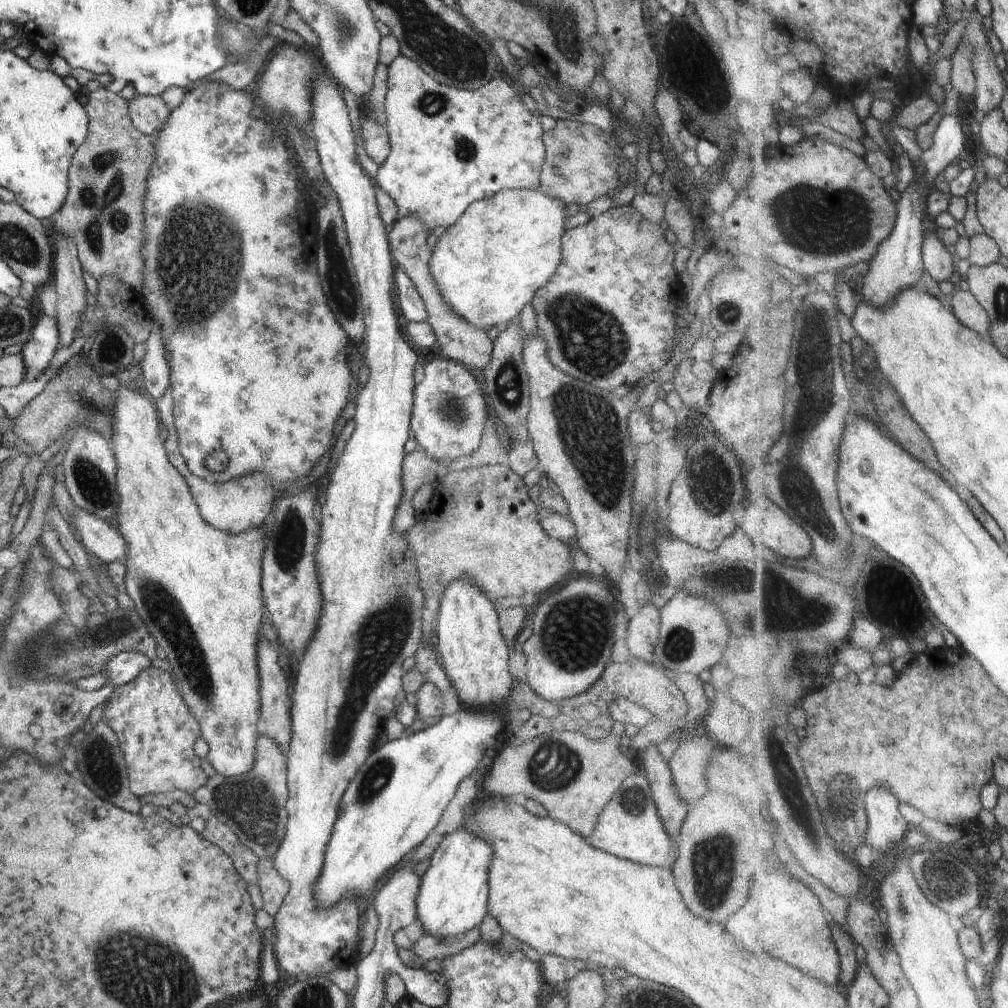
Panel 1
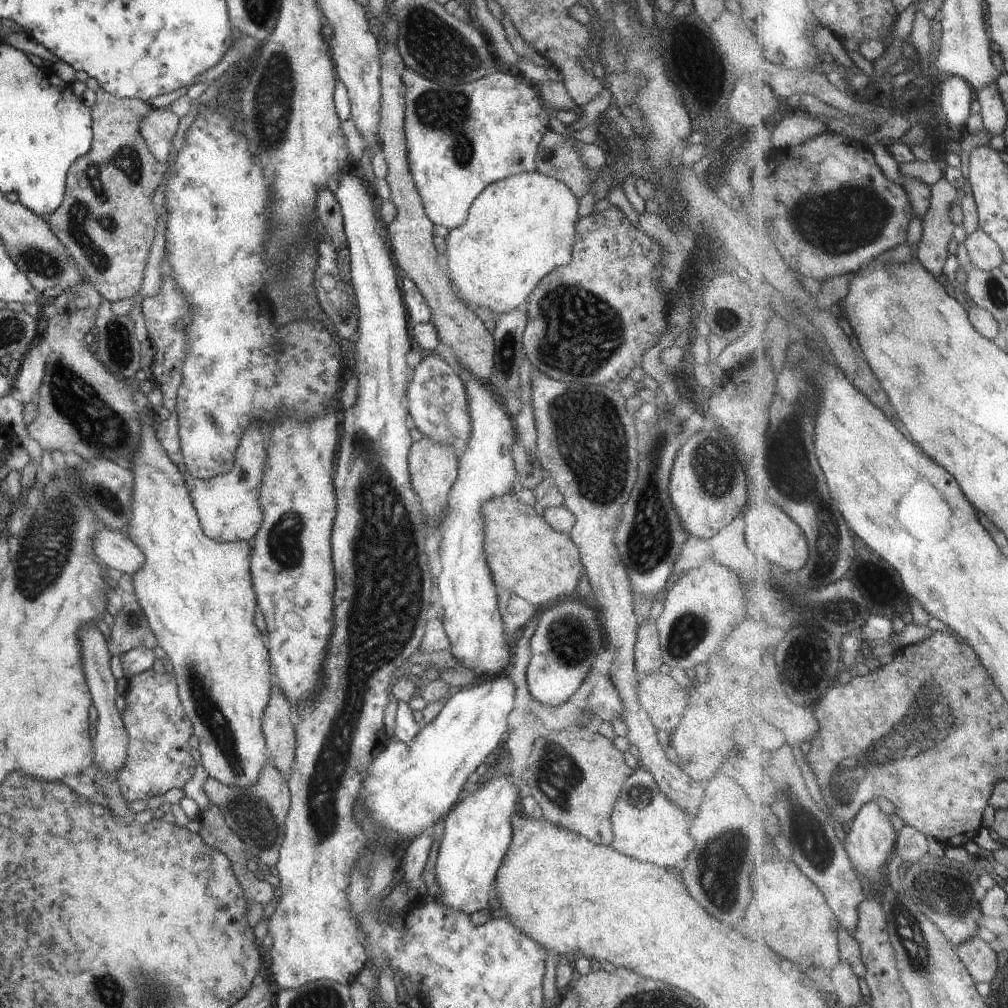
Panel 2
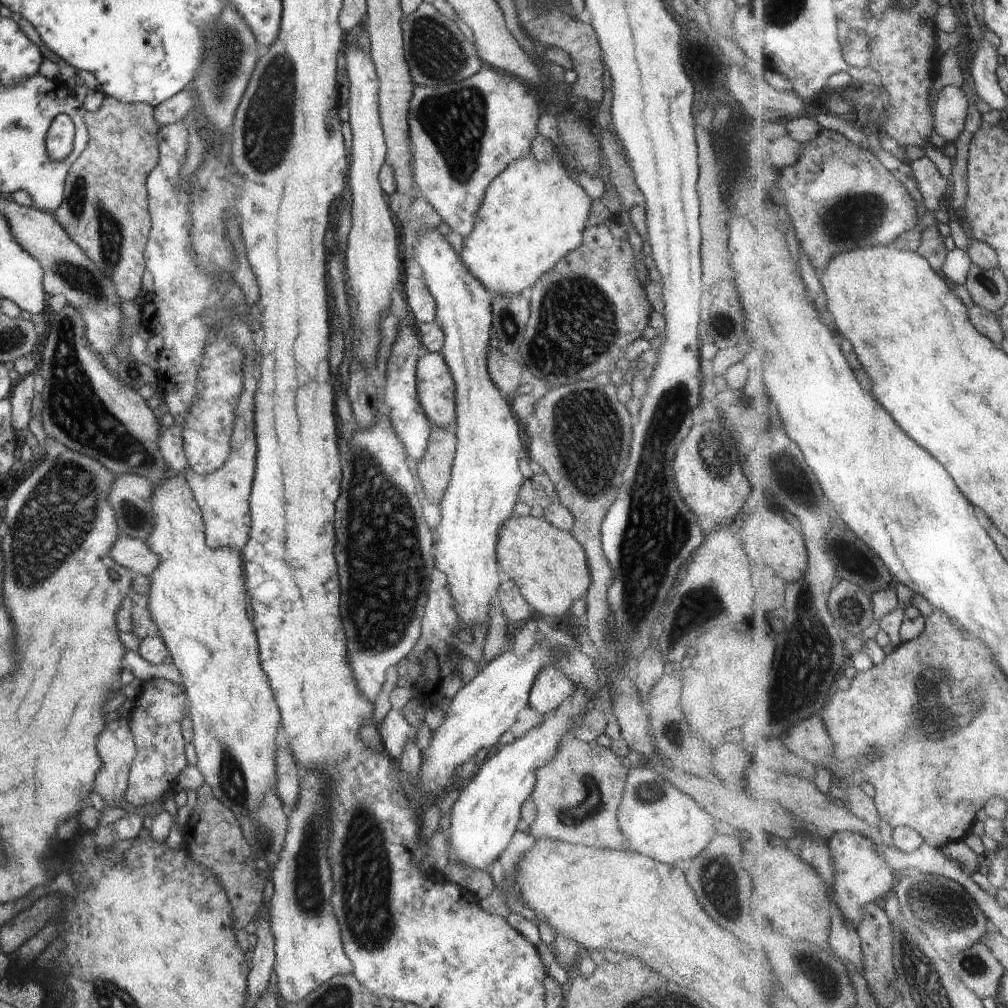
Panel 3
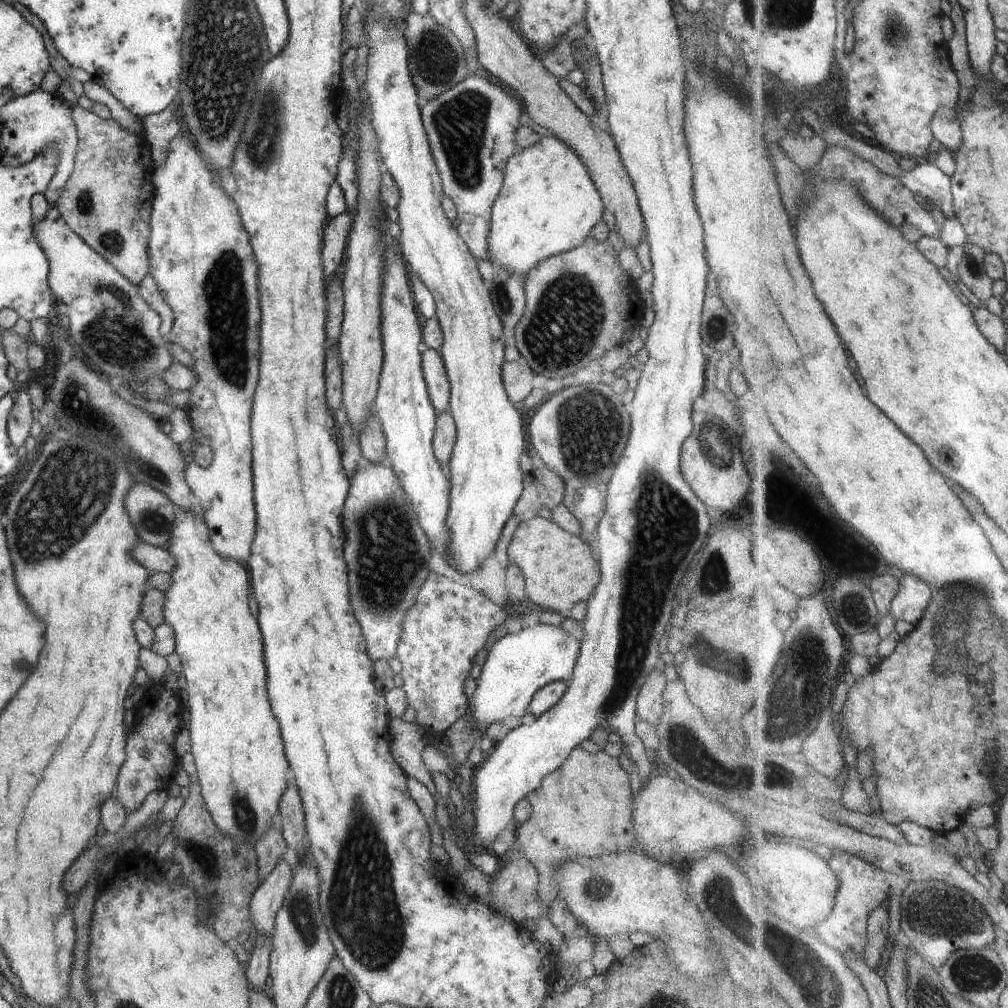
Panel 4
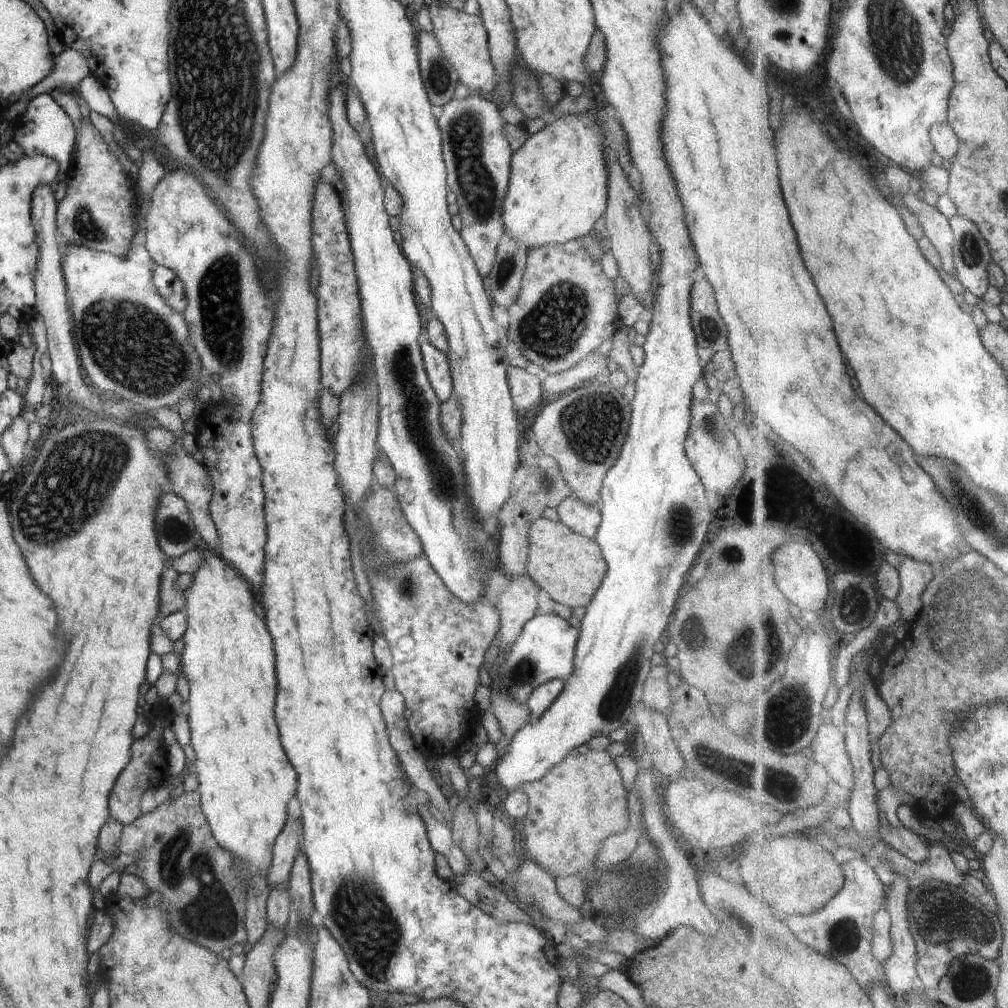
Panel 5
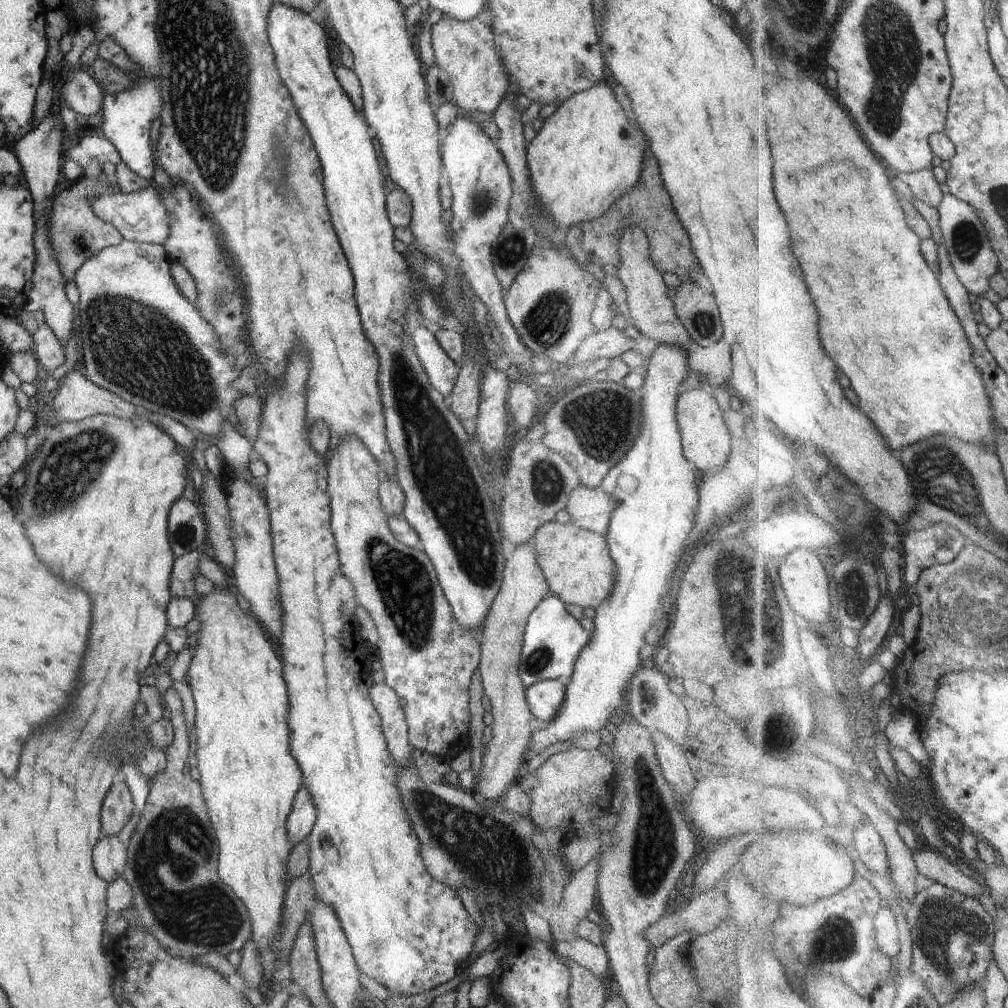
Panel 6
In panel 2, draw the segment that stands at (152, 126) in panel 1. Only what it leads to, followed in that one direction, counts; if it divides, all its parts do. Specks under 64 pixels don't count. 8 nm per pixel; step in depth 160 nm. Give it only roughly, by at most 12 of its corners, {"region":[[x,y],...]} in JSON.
{"region":[[150,109],[139,131],[156,160],[168,162],[180,119]]}

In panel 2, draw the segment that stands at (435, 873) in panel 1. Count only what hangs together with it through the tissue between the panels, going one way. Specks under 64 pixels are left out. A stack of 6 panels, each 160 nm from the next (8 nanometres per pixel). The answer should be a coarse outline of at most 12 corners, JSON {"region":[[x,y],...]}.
{"region":[[512,775],[444,816],[434,899],[469,917],[488,900],[521,813]]}

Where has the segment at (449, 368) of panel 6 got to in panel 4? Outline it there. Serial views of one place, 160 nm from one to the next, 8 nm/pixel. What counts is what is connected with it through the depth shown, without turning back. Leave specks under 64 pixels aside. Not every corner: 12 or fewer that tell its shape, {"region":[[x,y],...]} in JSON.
{"region":[[424,343],[421,368],[436,413],[449,411],[451,395],[442,356]]}

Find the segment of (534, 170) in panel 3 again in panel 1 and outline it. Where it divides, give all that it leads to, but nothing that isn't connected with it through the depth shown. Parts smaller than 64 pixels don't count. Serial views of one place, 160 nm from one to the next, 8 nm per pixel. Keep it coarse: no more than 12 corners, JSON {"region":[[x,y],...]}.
{"region":[[504,189],[439,237],[444,302],[485,332],[562,260],[566,205]]}

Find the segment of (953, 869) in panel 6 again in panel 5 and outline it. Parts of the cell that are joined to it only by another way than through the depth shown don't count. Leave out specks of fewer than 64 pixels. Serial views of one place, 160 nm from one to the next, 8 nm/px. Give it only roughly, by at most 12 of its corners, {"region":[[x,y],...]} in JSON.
{"region":[[881,826],[883,841],[912,860],[930,858],[927,841],[913,830]]}

